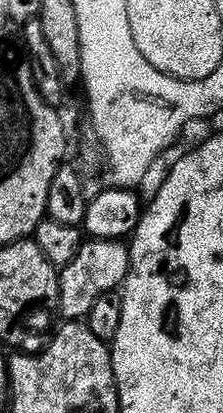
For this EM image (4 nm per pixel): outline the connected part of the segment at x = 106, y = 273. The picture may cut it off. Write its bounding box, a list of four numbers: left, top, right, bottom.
[57,238,130,321]

